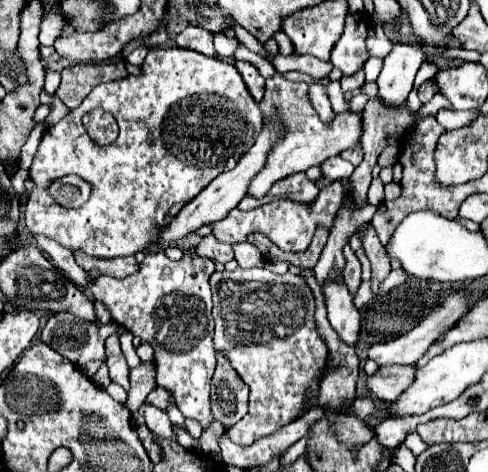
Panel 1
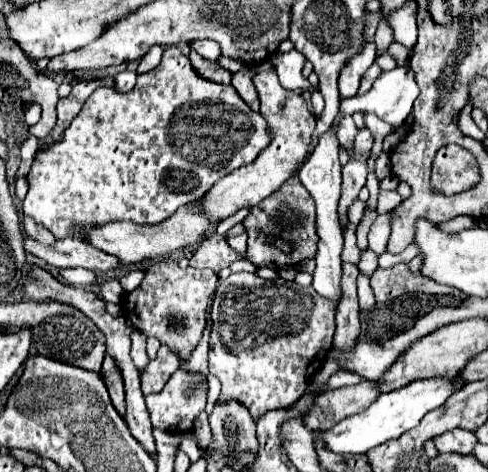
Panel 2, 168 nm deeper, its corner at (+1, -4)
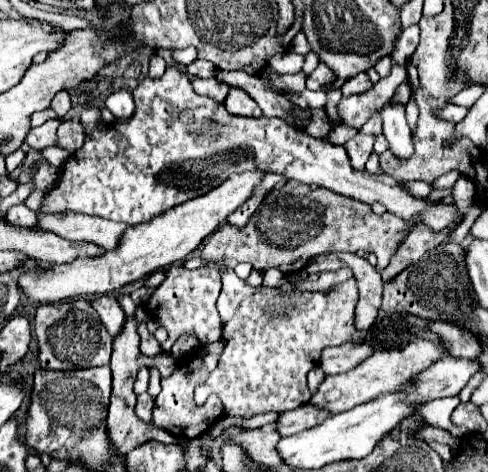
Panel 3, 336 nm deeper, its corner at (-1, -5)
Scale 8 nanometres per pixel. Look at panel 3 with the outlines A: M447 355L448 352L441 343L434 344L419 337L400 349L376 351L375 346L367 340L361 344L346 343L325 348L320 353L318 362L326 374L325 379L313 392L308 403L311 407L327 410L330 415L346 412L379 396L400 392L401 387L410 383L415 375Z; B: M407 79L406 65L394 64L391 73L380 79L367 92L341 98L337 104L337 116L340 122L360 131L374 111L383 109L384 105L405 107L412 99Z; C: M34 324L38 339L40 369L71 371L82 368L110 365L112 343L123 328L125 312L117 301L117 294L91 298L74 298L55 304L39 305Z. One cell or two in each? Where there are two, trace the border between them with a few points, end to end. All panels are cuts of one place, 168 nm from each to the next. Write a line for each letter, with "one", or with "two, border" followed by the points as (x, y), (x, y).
A: two, border (375, 350), (349, 370), (326, 375)
B: two, border (406, 80), (394, 90), (387, 103)
C: two, border (92, 300), (91, 305), (97, 312), (100, 322), (113, 336)

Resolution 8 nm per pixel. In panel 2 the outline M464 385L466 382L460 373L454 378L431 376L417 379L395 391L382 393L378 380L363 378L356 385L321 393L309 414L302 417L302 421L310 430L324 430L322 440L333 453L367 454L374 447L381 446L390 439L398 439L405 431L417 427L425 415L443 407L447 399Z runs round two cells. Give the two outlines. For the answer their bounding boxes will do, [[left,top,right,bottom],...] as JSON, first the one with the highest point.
[[322,373,466,454],[302,378,382,430]]

